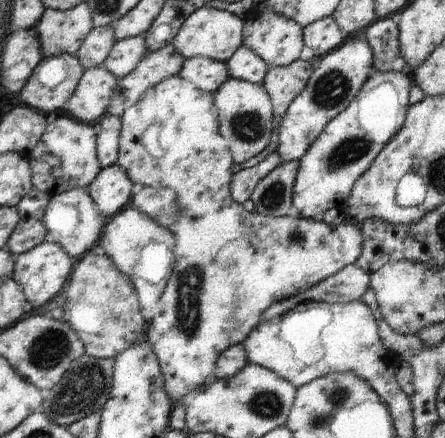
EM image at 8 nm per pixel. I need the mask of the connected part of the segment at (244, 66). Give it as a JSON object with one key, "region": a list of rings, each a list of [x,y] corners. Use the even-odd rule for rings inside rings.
{"region":[[[244,45],[240,46],[225,63],[230,77],[252,84],[262,84],[269,69],[264,60]]]}

